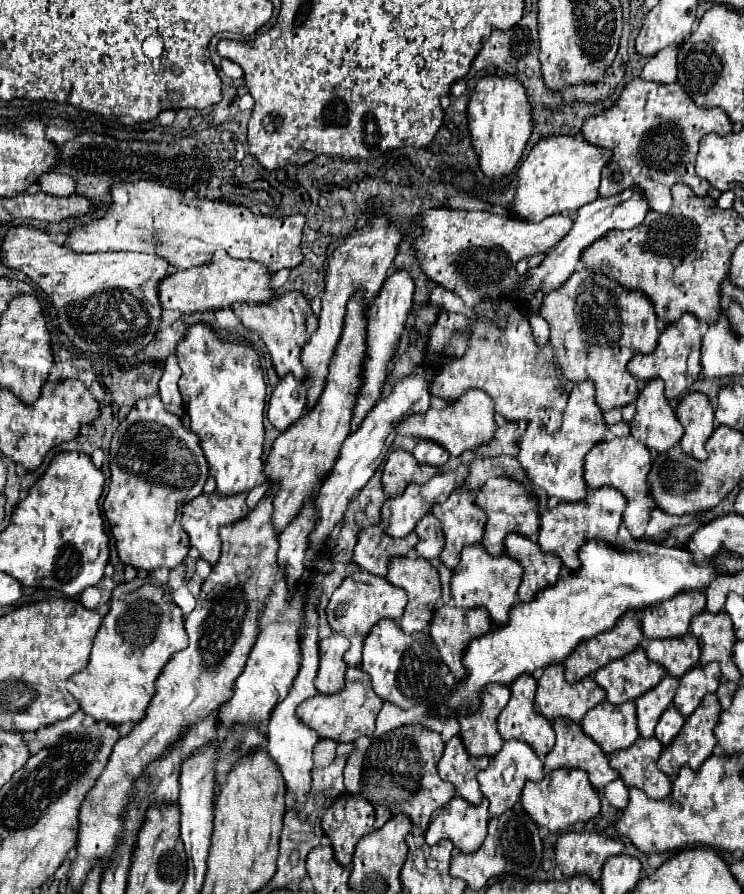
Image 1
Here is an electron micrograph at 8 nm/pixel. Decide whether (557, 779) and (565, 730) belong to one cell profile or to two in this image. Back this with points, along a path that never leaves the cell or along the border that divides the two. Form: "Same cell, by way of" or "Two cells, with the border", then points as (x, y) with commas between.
Two cells, with the border (545, 771), (551, 772), (552, 770), (559, 770), (562, 768), (585, 770), (588, 773), (590, 784), (592, 784), (592, 786), (598, 792), (600, 792)

